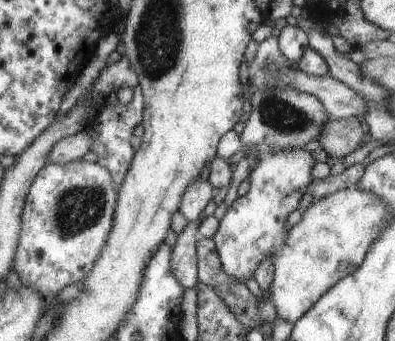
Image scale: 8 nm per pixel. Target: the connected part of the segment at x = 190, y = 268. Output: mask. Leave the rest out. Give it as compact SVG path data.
M201 216L193 221L188 221L182 232L177 235L171 251L170 272L176 277L183 289L191 289L198 282L195 244L199 239L196 228L201 221Z

